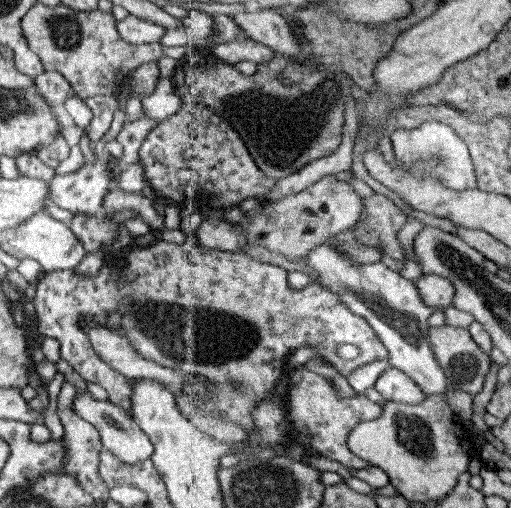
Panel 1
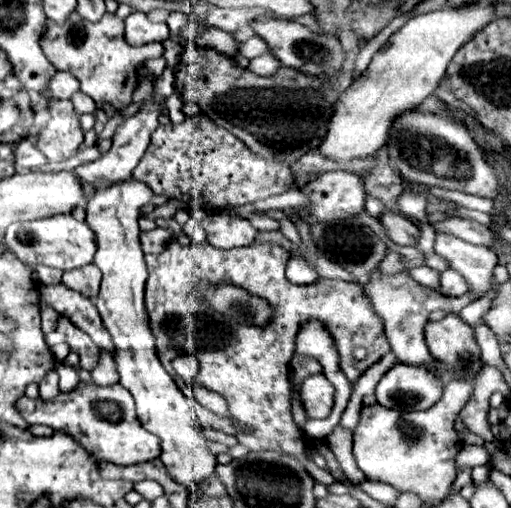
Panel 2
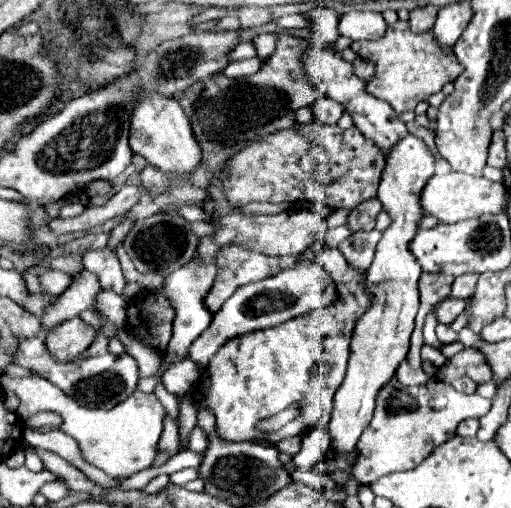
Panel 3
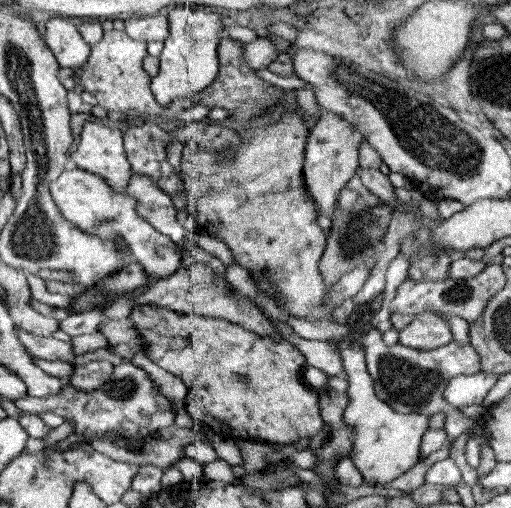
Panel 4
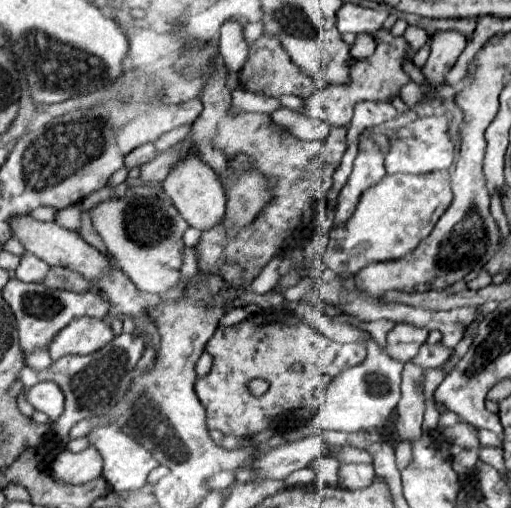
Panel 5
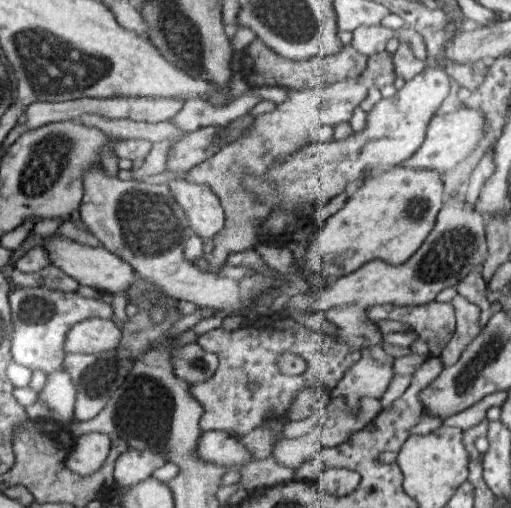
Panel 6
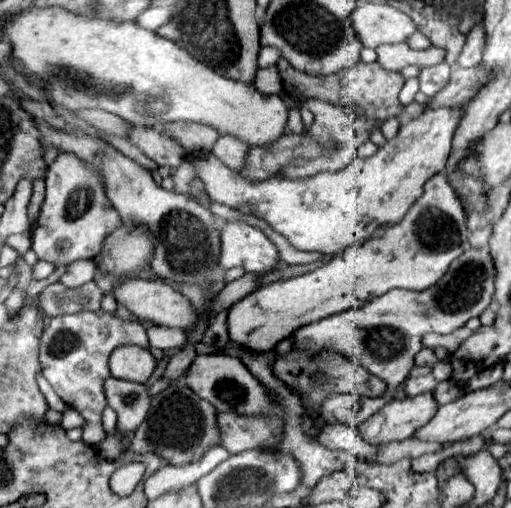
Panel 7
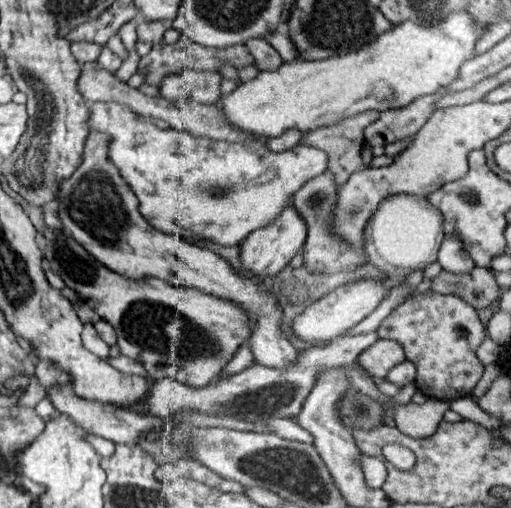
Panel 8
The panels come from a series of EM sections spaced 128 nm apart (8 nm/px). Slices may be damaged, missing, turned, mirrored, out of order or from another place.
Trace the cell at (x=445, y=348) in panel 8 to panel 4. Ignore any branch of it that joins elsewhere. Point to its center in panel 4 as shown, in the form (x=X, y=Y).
(x=466, y=298)

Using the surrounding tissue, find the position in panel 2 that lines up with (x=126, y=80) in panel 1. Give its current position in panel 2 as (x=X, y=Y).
(x=128, y=80)

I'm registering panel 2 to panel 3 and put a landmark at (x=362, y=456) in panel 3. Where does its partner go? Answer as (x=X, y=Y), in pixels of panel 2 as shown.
(x=150, y=449)

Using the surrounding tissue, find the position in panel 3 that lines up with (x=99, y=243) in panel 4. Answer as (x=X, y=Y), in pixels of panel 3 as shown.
(x=410, y=244)

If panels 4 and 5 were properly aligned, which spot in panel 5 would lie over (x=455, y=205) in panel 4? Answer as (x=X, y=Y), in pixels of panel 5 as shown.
(x=53, y=209)

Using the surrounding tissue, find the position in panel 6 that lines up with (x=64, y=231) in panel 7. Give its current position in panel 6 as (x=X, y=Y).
(x=18, y=210)

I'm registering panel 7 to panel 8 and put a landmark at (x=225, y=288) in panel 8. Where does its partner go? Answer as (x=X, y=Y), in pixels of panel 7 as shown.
(x=306, y=300)

